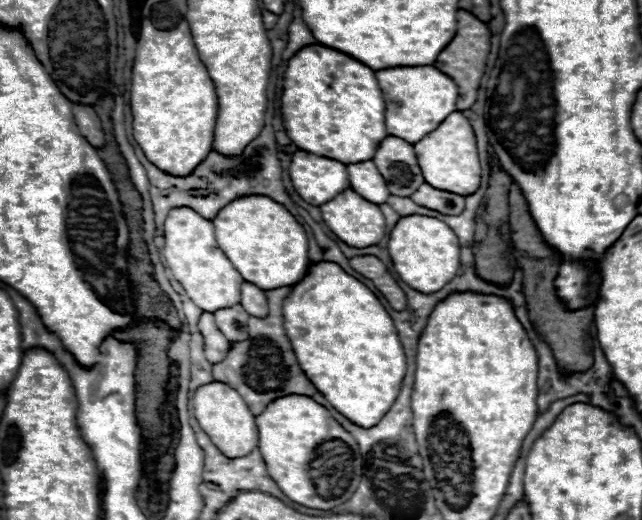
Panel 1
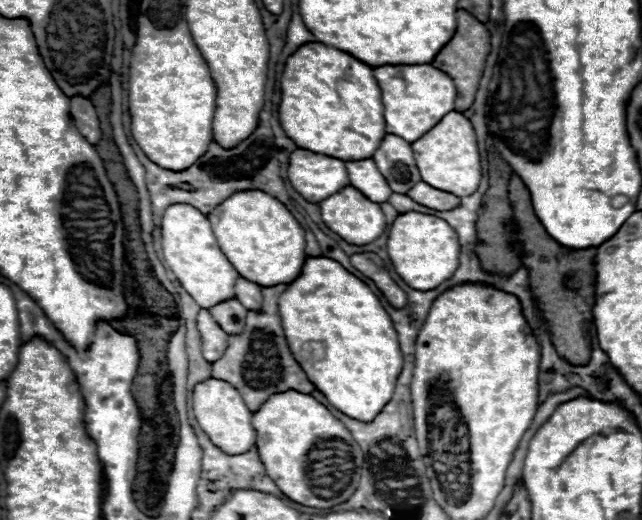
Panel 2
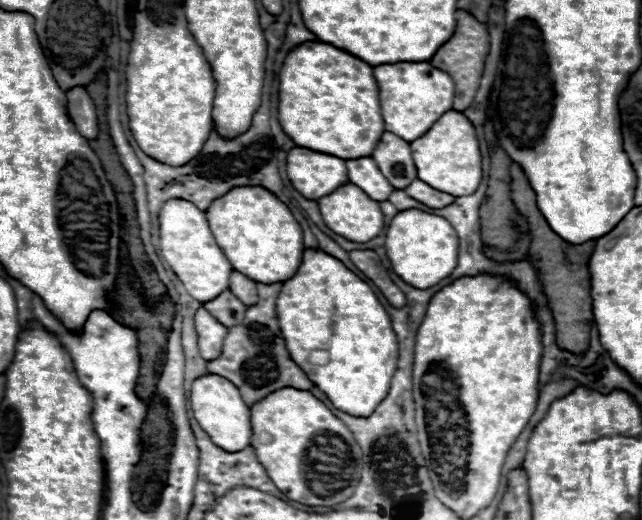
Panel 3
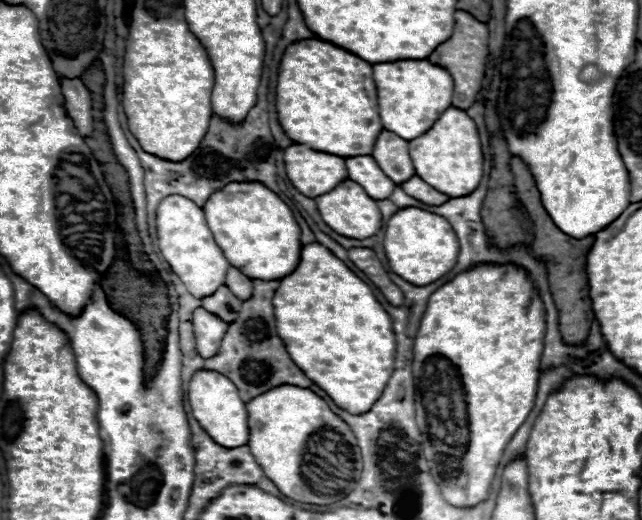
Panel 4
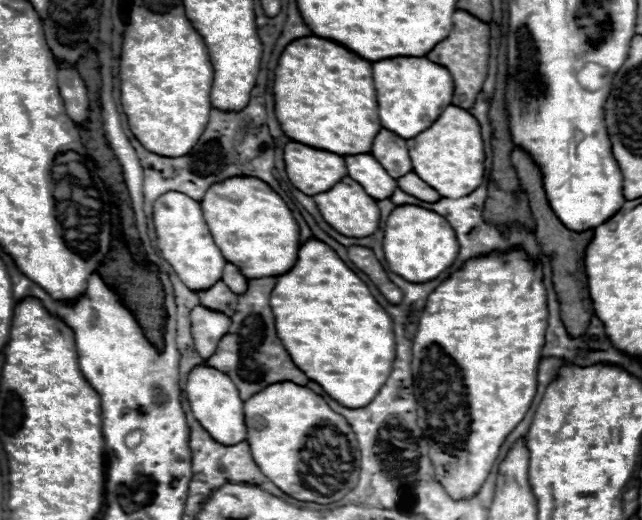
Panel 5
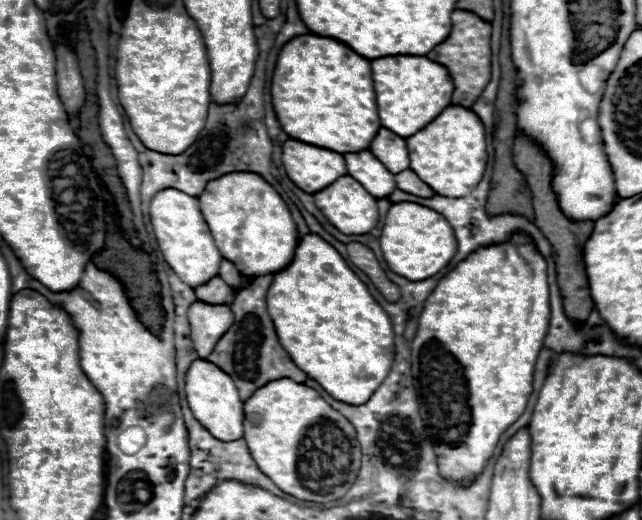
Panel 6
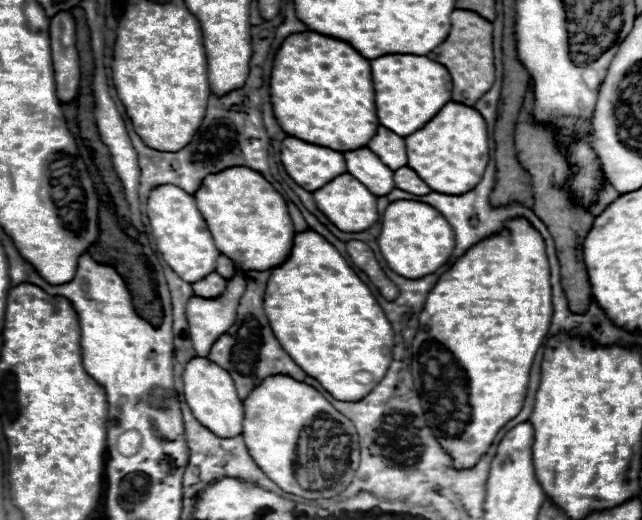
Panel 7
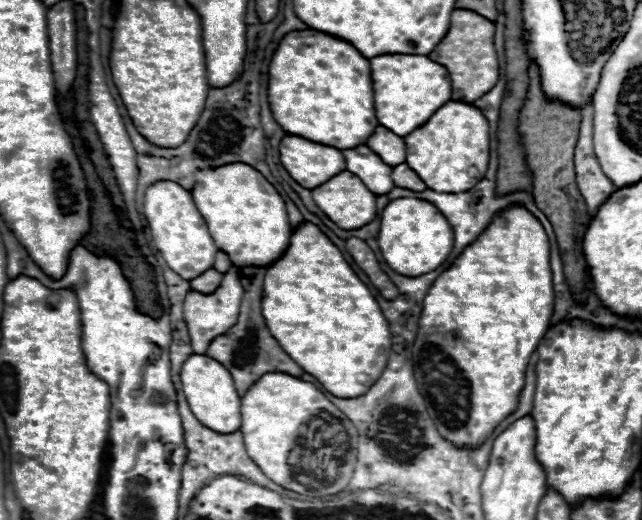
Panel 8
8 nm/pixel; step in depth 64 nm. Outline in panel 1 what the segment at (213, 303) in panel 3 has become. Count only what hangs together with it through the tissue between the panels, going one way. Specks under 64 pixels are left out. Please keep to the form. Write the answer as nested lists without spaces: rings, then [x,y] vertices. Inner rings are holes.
[[[240,304],[216,310],[212,314],[216,320],[216,326],[220,328],[220,332],[224,332],[224,336],[228,336],[230,342],[248,338],[248,312],[244,312]]]

